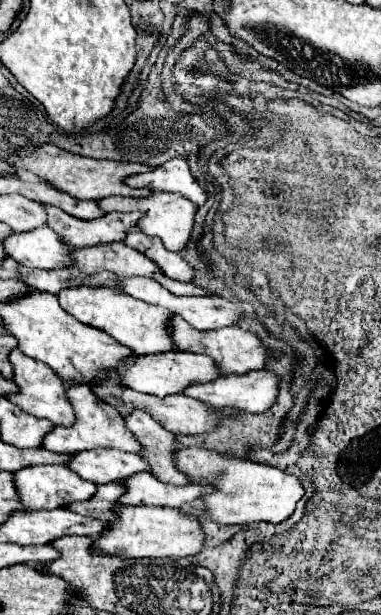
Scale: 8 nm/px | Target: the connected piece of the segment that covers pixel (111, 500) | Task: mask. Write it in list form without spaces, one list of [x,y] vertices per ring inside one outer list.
[[[104,483],[98,485],[98,491],[94,497],[86,499],[86,501],[78,501],[78,503],[70,503],[66,505],[66,509],[78,513],[78,515],[86,515],[86,517],[94,517],[94,519],[114,519],[112,509],[118,501],[118,497],[122,495],[124,487],[120,483]]]

